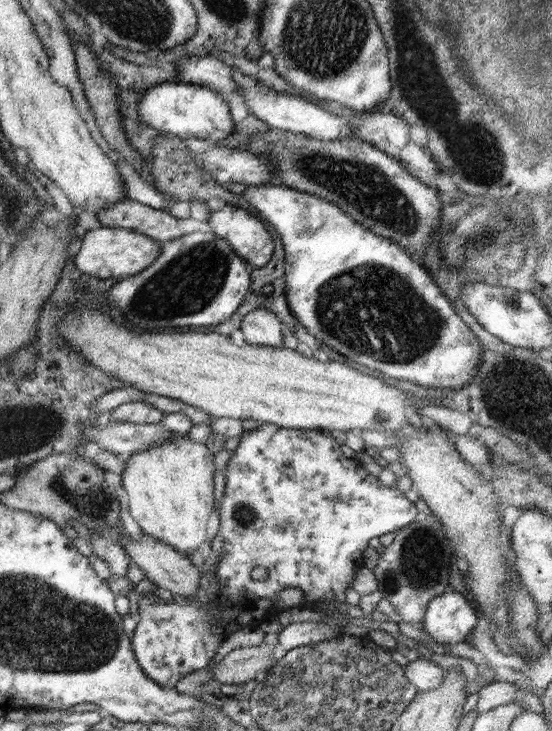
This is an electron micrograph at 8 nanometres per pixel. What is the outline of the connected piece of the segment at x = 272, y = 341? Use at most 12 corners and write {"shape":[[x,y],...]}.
{"shape":[[256,308],[242,318],[248,345],[284,346],[285,326]]}

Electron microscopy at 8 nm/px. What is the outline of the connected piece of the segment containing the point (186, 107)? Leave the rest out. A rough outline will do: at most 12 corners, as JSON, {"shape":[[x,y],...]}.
{"shape":[[148,87],[138,118],[169,136],[226,138],[235,127],[215,90]]}

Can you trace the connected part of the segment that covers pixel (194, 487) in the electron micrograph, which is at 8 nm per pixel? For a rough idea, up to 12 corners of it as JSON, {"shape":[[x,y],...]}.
{"shape":[[178,435],[122,472],[141,530],[190,554],[213,531],[215,454]]}

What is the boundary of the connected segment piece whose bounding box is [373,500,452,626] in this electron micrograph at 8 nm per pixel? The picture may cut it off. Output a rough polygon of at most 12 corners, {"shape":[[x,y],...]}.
{"shape":[[422,500],[379,551],[378,591],[422,626],[450,589],[452,544]]}

